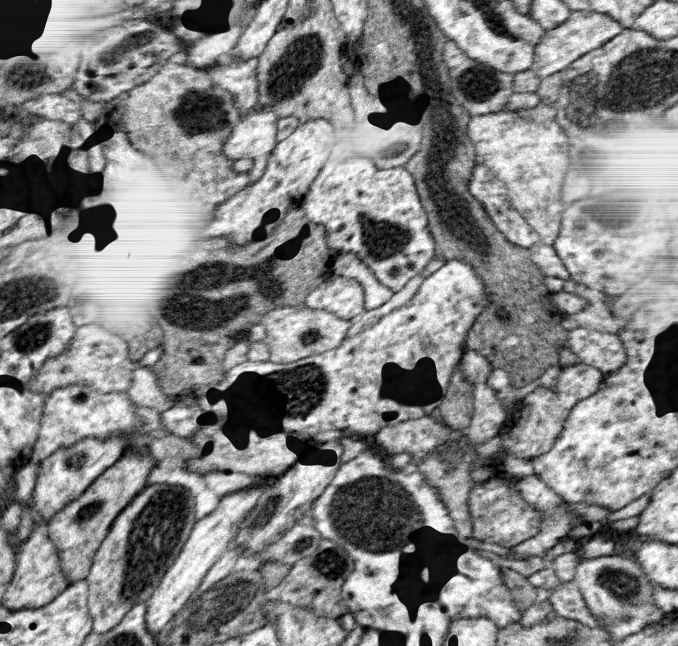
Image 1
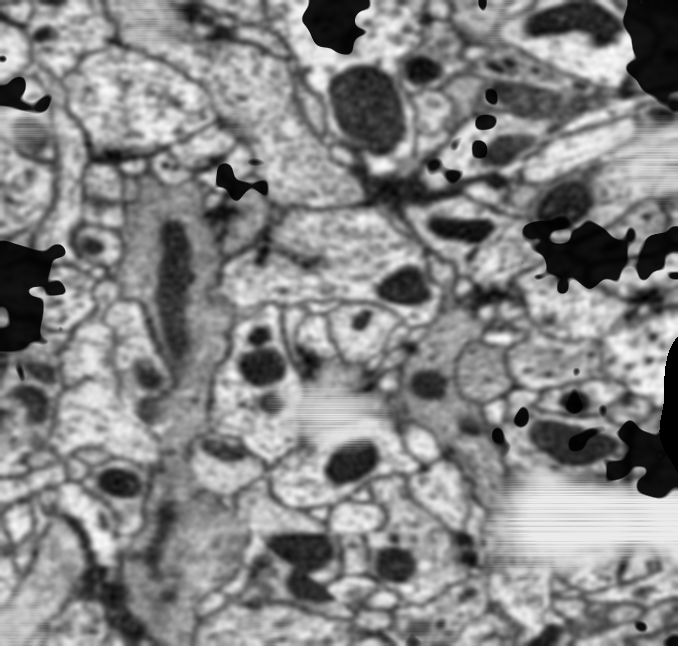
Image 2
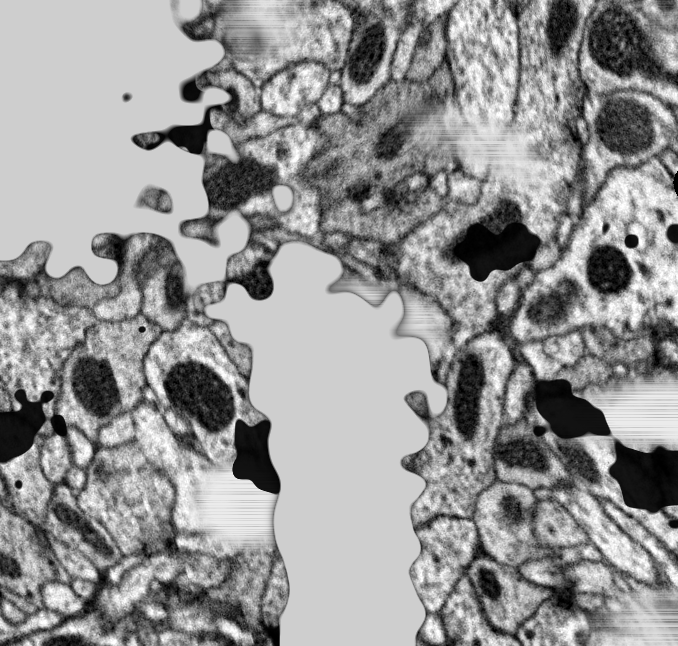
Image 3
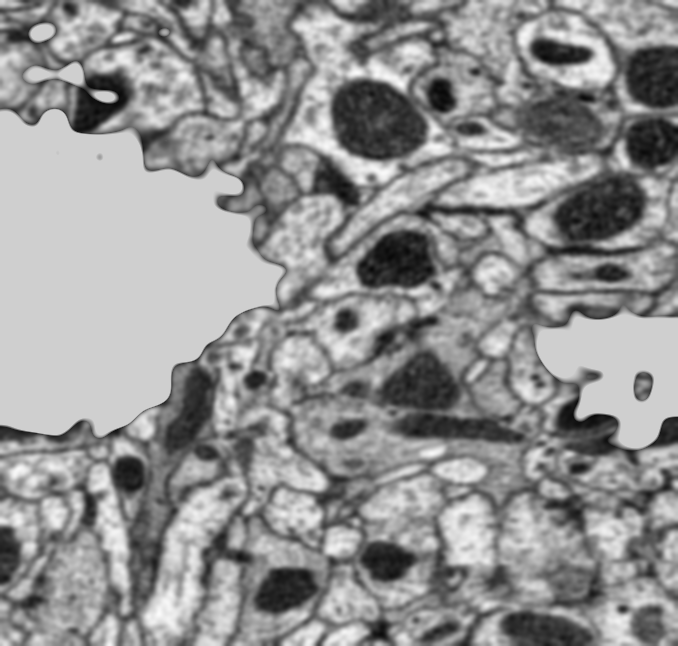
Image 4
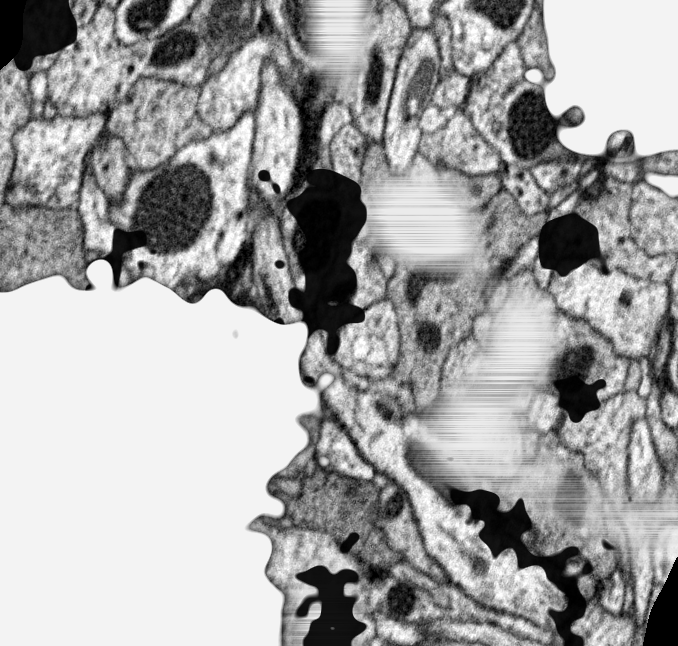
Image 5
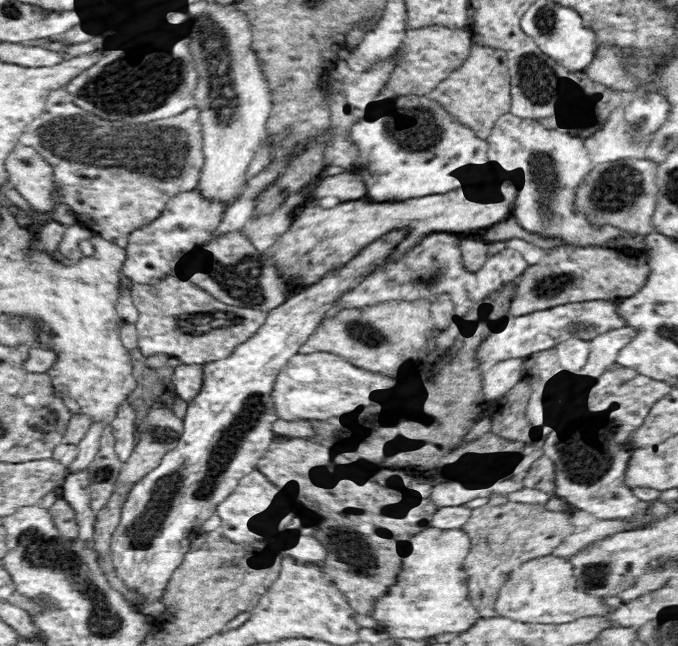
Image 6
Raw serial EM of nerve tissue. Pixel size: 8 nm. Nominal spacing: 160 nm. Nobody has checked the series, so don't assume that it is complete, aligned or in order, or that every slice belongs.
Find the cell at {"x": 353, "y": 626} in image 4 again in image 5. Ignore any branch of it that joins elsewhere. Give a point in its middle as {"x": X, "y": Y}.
{"x": 646, "y": 475}

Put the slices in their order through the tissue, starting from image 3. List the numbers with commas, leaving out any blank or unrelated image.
3, 2, 1, 4, 5, 6

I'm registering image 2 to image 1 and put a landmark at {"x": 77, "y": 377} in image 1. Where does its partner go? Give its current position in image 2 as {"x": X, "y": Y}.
{"x": 551, "y": 350}

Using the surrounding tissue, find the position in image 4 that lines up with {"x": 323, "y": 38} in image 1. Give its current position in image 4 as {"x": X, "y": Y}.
{"x": 265, "y": 591}

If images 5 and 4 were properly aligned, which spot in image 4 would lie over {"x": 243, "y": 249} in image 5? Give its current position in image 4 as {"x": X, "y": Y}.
{"x": 365, "y": 197}

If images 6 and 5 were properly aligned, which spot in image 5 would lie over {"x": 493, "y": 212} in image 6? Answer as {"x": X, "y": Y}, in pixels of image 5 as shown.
{"x": 290, "y": 144}

